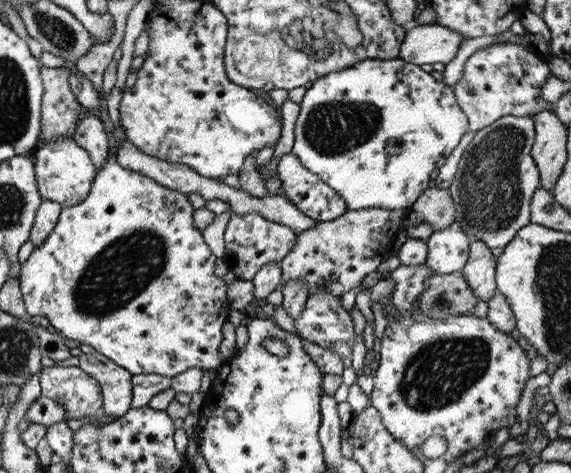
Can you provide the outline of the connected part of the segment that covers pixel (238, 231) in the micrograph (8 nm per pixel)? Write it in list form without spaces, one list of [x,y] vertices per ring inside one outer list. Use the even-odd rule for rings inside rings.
[[[219,199],[208,200],[203,206],[215,215],[230,212],[230,219],[223,233],[224,251],[221,258],[238,281],[251,281],[262,266],[270,262],[279,262],[296,243],[296,234],[290,227],[266,221],[259,213],[238,215],[230,209],[229,203]]]

